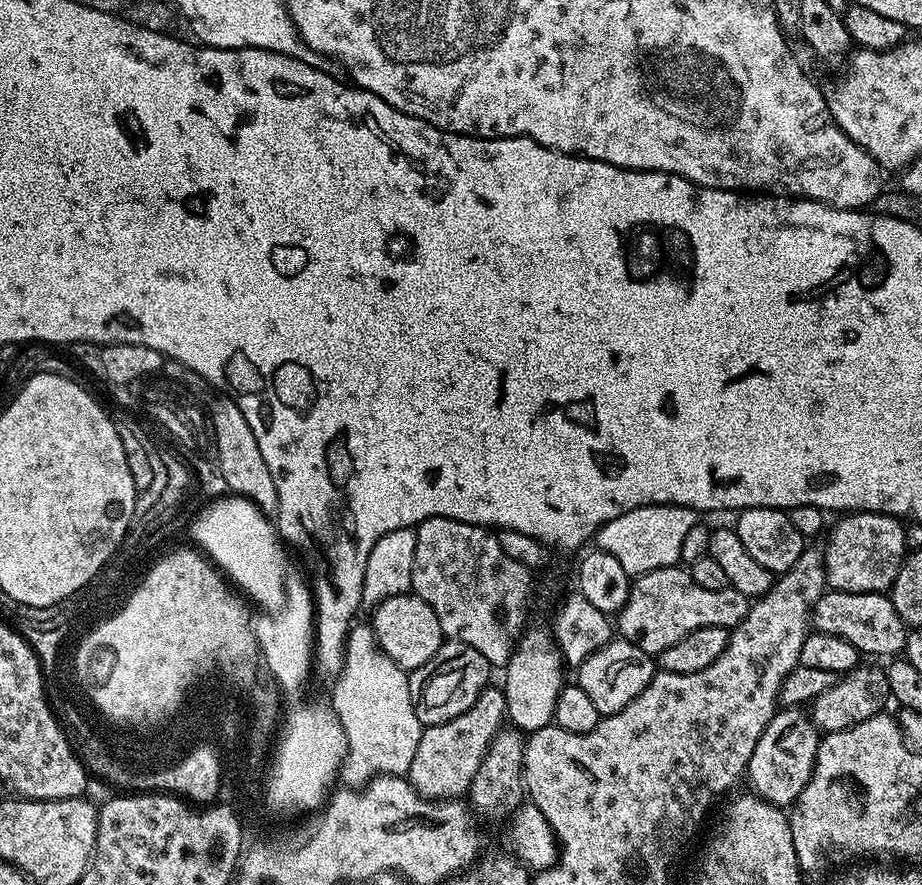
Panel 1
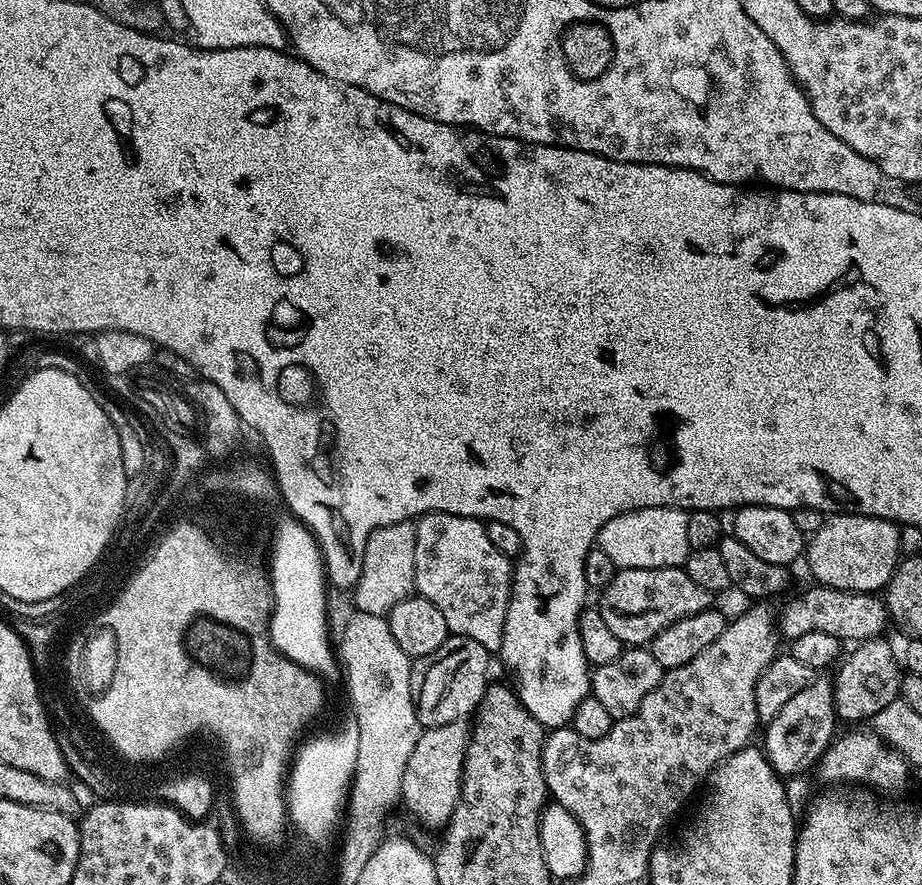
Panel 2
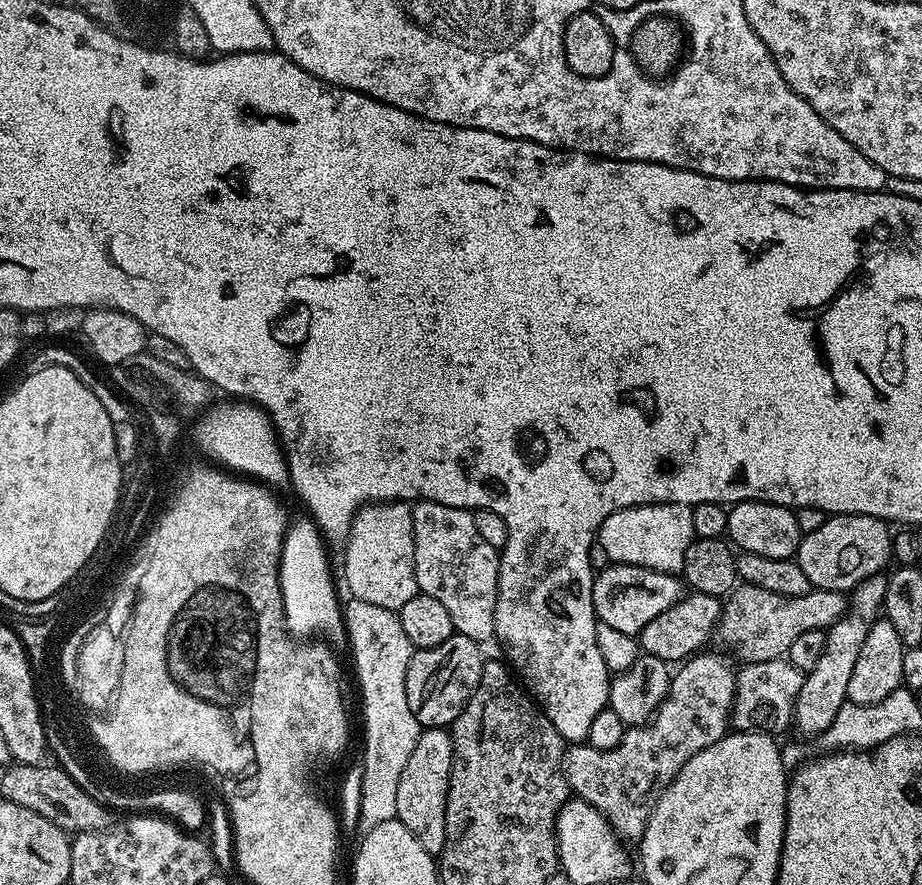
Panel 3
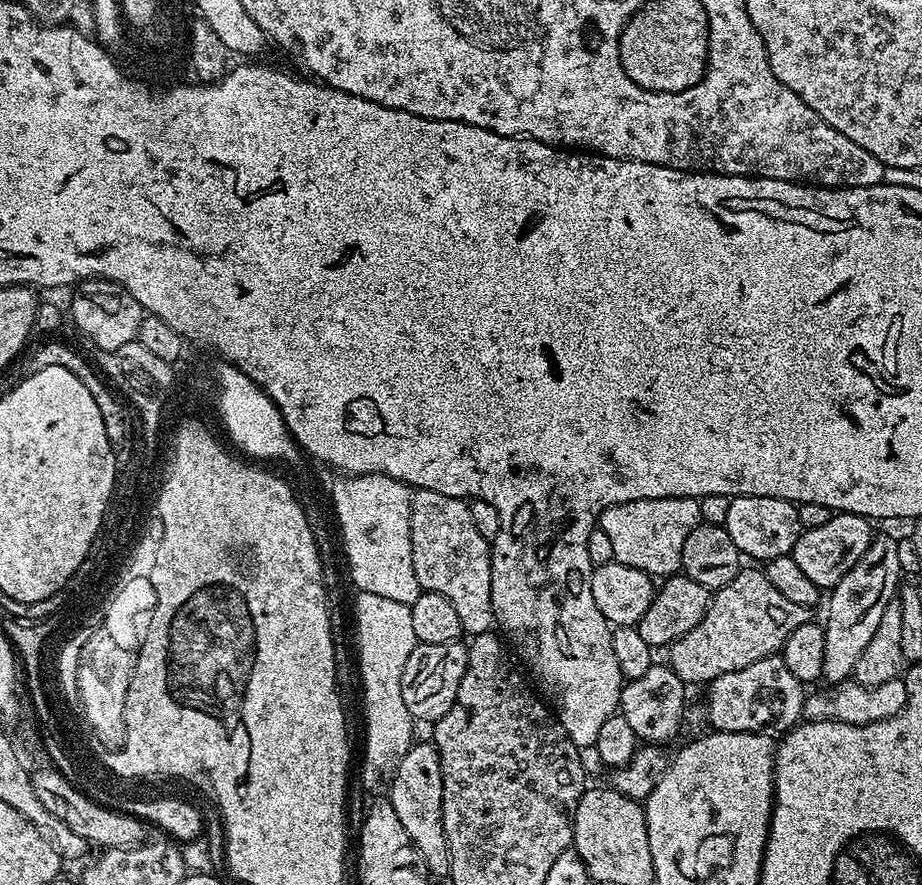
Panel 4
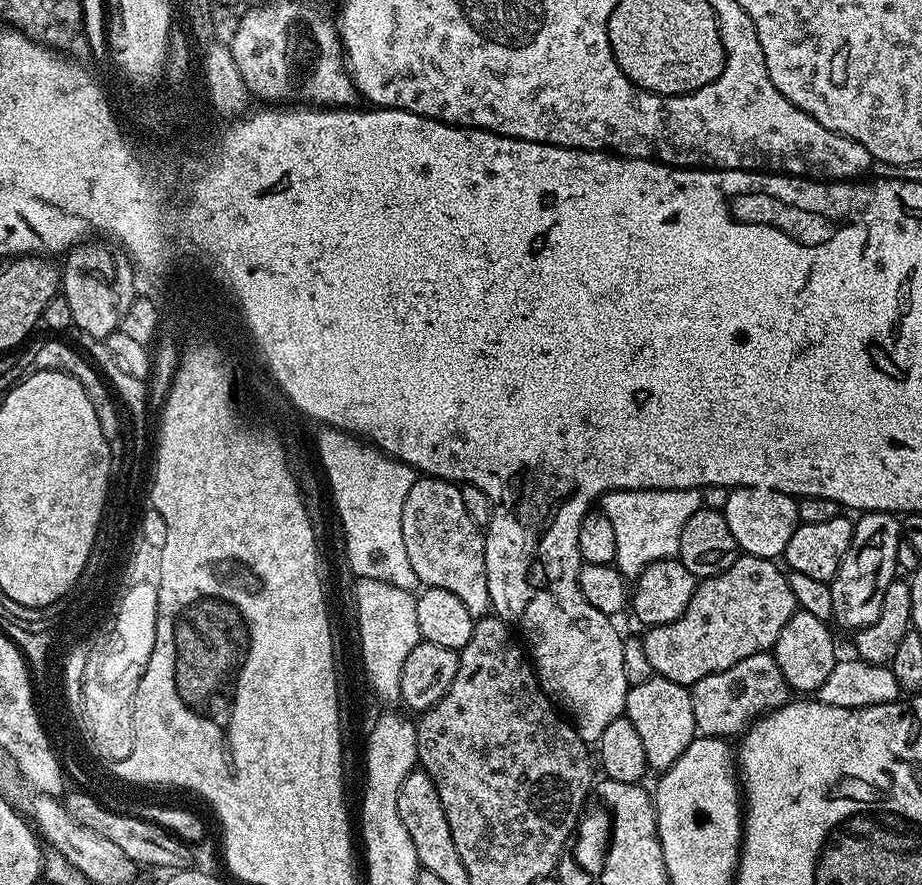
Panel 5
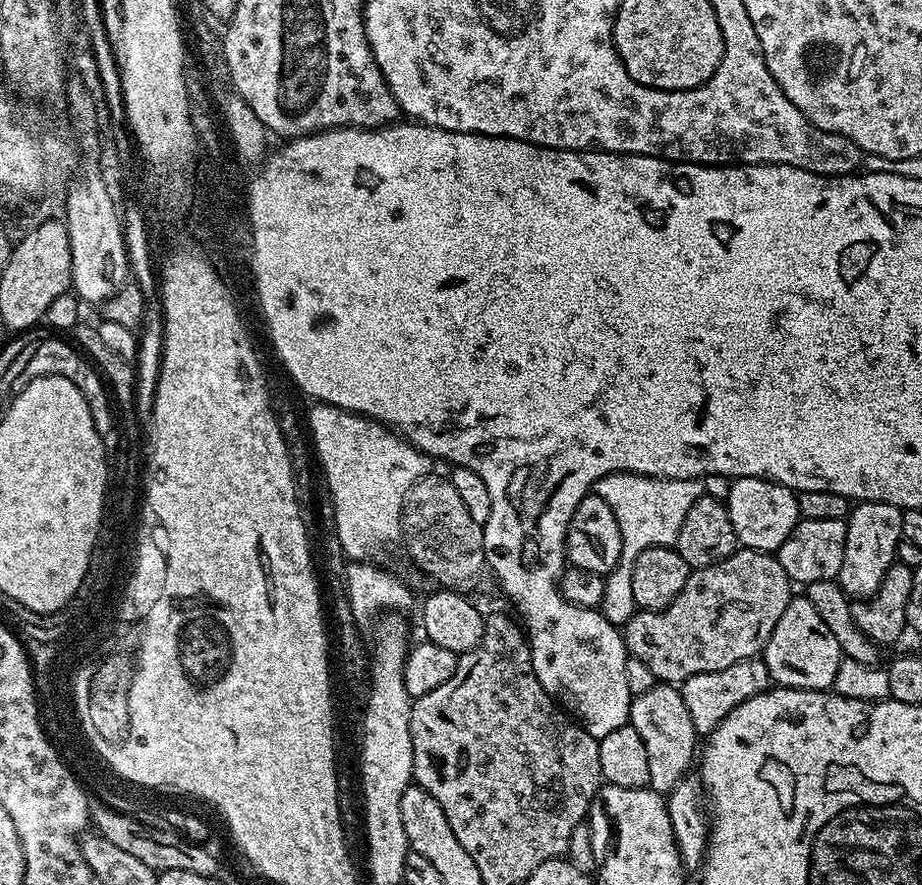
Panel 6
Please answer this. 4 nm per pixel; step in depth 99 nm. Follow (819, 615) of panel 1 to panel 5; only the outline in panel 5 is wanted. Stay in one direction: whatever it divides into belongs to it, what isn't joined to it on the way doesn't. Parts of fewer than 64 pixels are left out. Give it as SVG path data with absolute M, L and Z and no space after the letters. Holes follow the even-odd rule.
M742 554L734 566L730 566L730 570L705 576L697 583L694 598L682 618L657 628L648 628L646 634L643 633L646 658L650 658L650 666L655 675L665 676L670 682L691 686L710 674L730 670L730 666L742 662L742 658L750 658L750 654L775 649L786 622L790 622L797 610L794 590L790 590L785 569L776 560Z

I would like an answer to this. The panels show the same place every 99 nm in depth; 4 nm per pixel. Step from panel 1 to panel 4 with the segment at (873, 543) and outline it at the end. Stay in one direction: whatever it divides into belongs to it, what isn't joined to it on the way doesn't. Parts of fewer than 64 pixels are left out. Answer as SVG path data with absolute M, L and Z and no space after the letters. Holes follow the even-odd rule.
M849 512L834 514L830 518L830 522L825 522L823 526L814 526L801 531L798 542L792 547L790 555L794 558L794 562L798 562L798 566L806 573L806 578L810 578L810 582L814 582L821 590L831 590L846 573L854 566L854 562L858 562L858 558L862 558L862 554L866 552L870 546L874 535L873 525L866 516L855 516Z

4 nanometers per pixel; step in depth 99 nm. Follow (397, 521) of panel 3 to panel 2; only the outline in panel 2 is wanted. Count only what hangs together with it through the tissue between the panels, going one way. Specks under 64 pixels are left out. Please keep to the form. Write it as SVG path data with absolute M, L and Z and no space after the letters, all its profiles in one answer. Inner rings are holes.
M403 520L390 526L382 526L370 534L364 551L362 574L354 589L356 595L355 611L378 614L387 617L398 602L416 592L414 578L414 538L416 526L413 521Z

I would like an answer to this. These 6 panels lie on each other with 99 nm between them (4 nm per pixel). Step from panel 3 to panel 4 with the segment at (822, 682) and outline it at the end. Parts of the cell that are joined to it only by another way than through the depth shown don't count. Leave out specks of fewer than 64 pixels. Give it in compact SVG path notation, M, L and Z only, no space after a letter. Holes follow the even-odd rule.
M876 534L873 535L870 546L862 554L862 558L858 558L858 562L854 562L851 570L827 593L828 617L822 620L824 637L826 638L826 650L822 654L822 677L825 681L829 680L829 685L841 684L843 680L852 676L852 671L862 654L862 650L866 650L870 638L874 638L874 630L878 630L878 622L882 622L882 613L886 611L888 604L893 603L901 580L902 571L898 562L897 537Z

